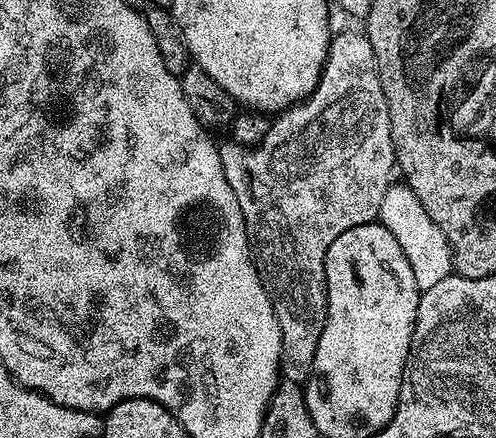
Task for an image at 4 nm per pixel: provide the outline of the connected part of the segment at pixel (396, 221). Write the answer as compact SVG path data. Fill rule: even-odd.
M391 183L388 191L384 191L378 221L385 229L392 231L396 243L400 243L400 251L404 251L404 259L408 259L408 267L412 267L412 275L416 279L416 287L419 291L436 287L440 279L451 276L452 253L448 239L444 231L440 231L436 223L432 223L428 211L424 211L424 203L416 199L416 195L406 184Z

